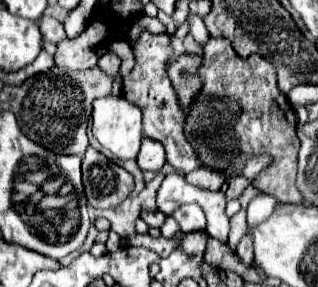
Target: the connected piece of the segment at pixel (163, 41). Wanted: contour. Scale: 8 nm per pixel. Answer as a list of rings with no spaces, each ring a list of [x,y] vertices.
[[[141,31],[139,39],[131,43],[131,49],[133,49],[133,55],[135,55],[135,67],[123,79],[123,83],[125,83],[123,97],[143,111],[143,133],[147,137],[153,137],[153,139],[163,143],[163,147],[167,151],[167,161],[177,171],[191,173],[194,169],[203,167],[203,163],[199,163],[199,155],[195,155],[195,151],[191,151],[191,145],[187,143],[187,137],[183,135],[183,129],[181,129],[183,113],[181,113],[181,107],[177,103],[175,89],[165,75],[165,67],[167,67],[171,55],[173,55],[171,37]]]

